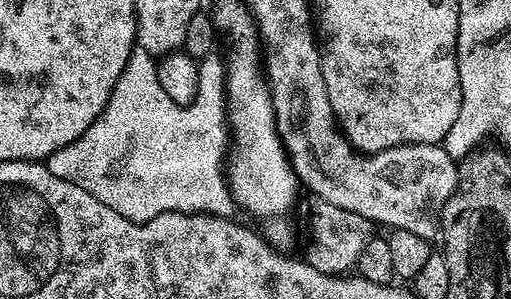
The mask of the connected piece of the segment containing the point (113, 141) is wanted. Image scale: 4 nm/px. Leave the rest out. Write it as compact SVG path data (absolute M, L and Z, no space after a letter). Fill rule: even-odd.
M135 47L134 53L128 58L128 66L124 66L104 110L96 118L96 122L92 122L92 126L88 126L88 130L84 130L84 134L80 134L80 138L76 138L76 142L72 142L68 146L56 150L51 156L47 156L44 161L47 170L56 174L56 178L76 182L76 186L88 190L88 194L92 194L92 198L104 202L104 206L116 210L116 214L120 214L137 224L146 224L161 212L205 212L208 216L229 217L233 213L230 211L235 211L236 205L230 196L230 185L226 182L224 171L224 165L228 160L228 109L226 107L226 65L223 57L218 54L204 57L198 65L198 73L200 74L200 82L198 83L198 93L193 102L190 104L172 102L172 98L168 98L168 94L164 94L164 89L160 86L155 57L150 56L148 50Z

